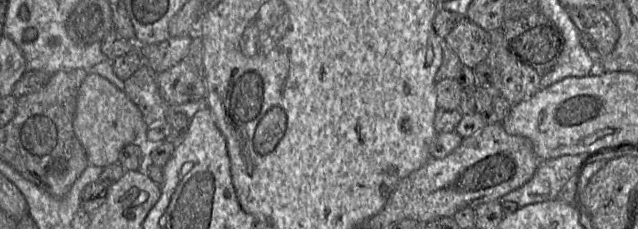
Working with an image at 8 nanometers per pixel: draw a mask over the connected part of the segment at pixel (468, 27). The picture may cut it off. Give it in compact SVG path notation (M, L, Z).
M462 17L444 38L444 46L454 51L463 65L474 69L489 54L491 34L467 17Z

